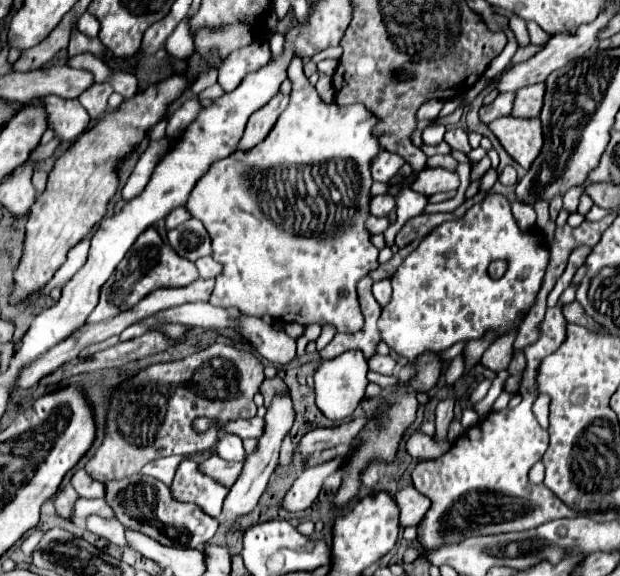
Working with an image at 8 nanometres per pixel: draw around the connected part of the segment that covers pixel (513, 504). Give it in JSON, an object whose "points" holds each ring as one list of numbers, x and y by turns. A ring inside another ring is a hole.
{"points":[[567,287,563,295,559,297,559,303,547,311,545,321,541,323,541,337,535,345,525,349,525,359,527,367,523,371,523,381,521,381,521,393,523,401,515,409,501,409,501,411,491,411,489,417,467,429,451,447,449,453,445,453,437,461,427,461,427,463,417,463,417,467,411,473,415,489,423,493,425,497,431,499,431,507,425,513,423,521,419,523,419,543,425,549,437,549,439,545,449,545,455,541,463,541,465,537,473,535,497,535,497,533,511,533,511,531,527,531,537,525,543,525,553,519,561,517,575,517,577,511,567,509,545,485,533,485,529,481,529,469,537,463,537,457,543,457,547,451,549,435,547,431,537,423,531,407,535,399,539,397,539,387,537,387,537,373,543,357,555,353,559,345,567,337,567,321,563,317,563,307,575,301,575,289,577,287]]}

